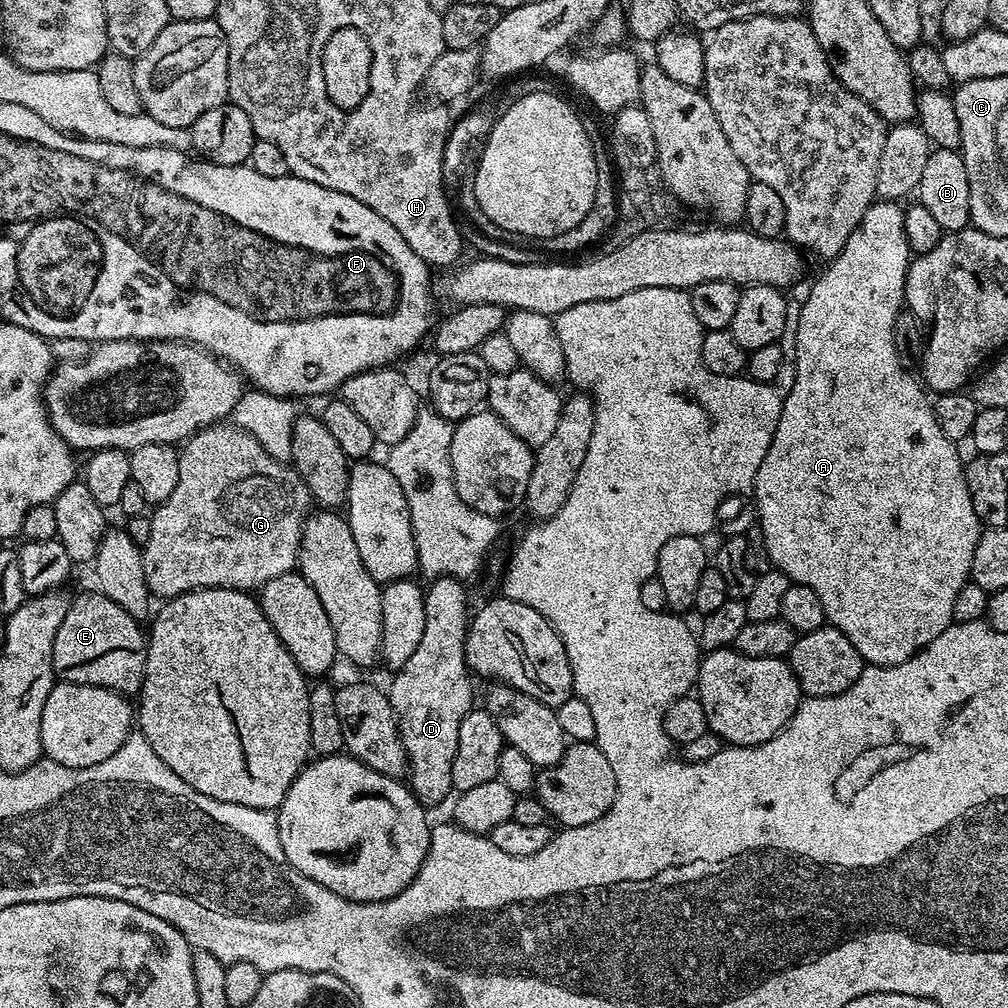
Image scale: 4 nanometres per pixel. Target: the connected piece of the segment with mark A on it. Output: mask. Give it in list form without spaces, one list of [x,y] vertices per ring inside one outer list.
[[[877,199],[868,207],[866,214],[862,214],[862,222],[858,222],[854,234],[850,234],[843,250],[825,267],[828,269],[813,282],[808,297],[803,297],[798,318],[794,386],[790,386],[790,394],[782,406],[782,418],[778,418],[778,430],[774,430],[770,450],[766,450],[762,466],[758,466],[754,489],[754,497],[756,496],[754,507],[762,528],[771,567],[777,572],[786,574],[791,583],[810,586],[822,602],[825,621],[831,627],[842,630],[842,634],[850,638],[854,650],[858,650],[858,654],[862,654],[862,658],[868,664],[906,662],[906,658],[910,658],[918,650],[934,642],[934,638],[938,638],[942,630],[946,630],[954,623],[952,618],[954,597],[958,595],[958,590],[962,590],[964,584],[969,583],[974,562],[974,546],[978,546],[978,538],[982,531],[978,514],[974,514],[974,502],[970,498],[970,490],[964,477],[966,464],[963,459],[960,461],[960,452],[956,449],[959,447],[953,440],[946,438],[946,434],[942,434],[942,426],[938,426],[938,418],[934,418],[929,393],[915,375],[912,377],[904,369],[905,361],[894,342],[892,333],[894,322],[905,307],[904,287],[909,263],[904,208],[891,200]]]

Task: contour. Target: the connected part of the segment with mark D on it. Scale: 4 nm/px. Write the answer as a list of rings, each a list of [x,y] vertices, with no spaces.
[[[438,576],[427,585],[424,598],[426,610],[426,630],[422,630],[422,642],[414,649],[414,654],[406,658],[403,666],[395,669],[392,685],[387,685],[388,700],[396,711],[400,726],[400,737],[404,749],[408,751],[408,774],[412,793],[425,806],[440,804],[448,795],[453,795],[452,763],[454,750],[458,750],[458,726],[462,726],[462,718],[474,707],[472,701],[472,680],[468,663],[464,660],[464,639],[468,637],[470,608],[468,612],[468,596],[459,579],[455,576]]]

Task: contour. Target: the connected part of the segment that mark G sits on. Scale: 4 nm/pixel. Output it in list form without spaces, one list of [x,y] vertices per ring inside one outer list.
[[[224,426],[201,428],[199,432],[183,441],[182,447],[179,449],[178,486],[174,486],[174,494],[170,494],[170,498],[166,498],[151,509],[152,521],[148,524],[148,541],[143,541],[142,551],[148,591],[153,597],[164,596],[160,598],[171,598],[193,592],[199,588],[259,590],[264,587],[266,582],[270,582],[270,578],[278,578],[278,574],[286,574],[297,567],[300,559],[302,525],[306,519],[306,513],[314,504],[310,490],[304,485],[303,478],[297,474],[295,468],[276,460],[270,454],[266,454],[266,450],[262,446],[262,442],[258,442],[258,438],[254,438],[248,432],[235,426],[229,426],[229,428],[220,427]]]

